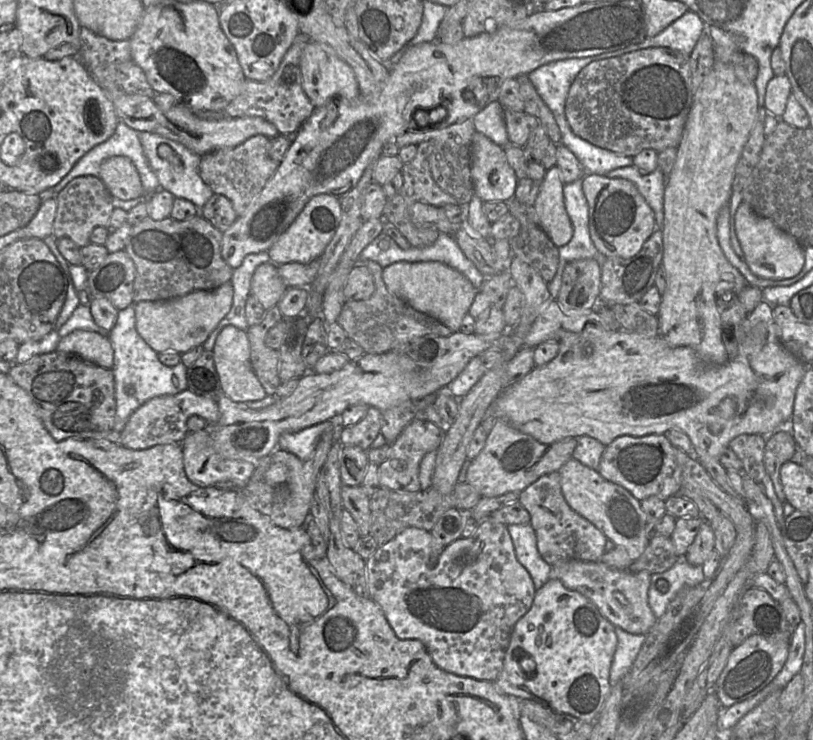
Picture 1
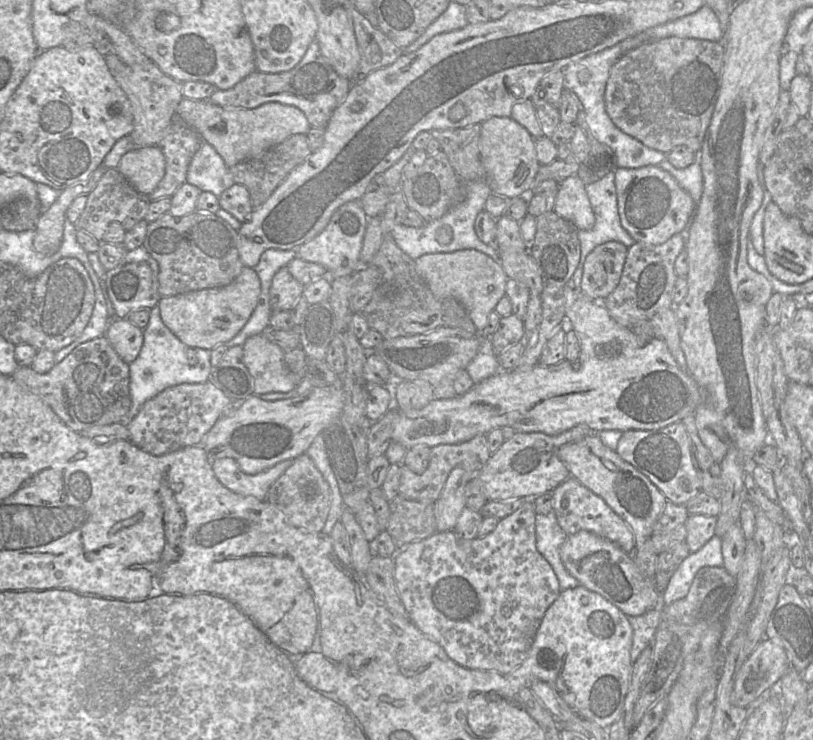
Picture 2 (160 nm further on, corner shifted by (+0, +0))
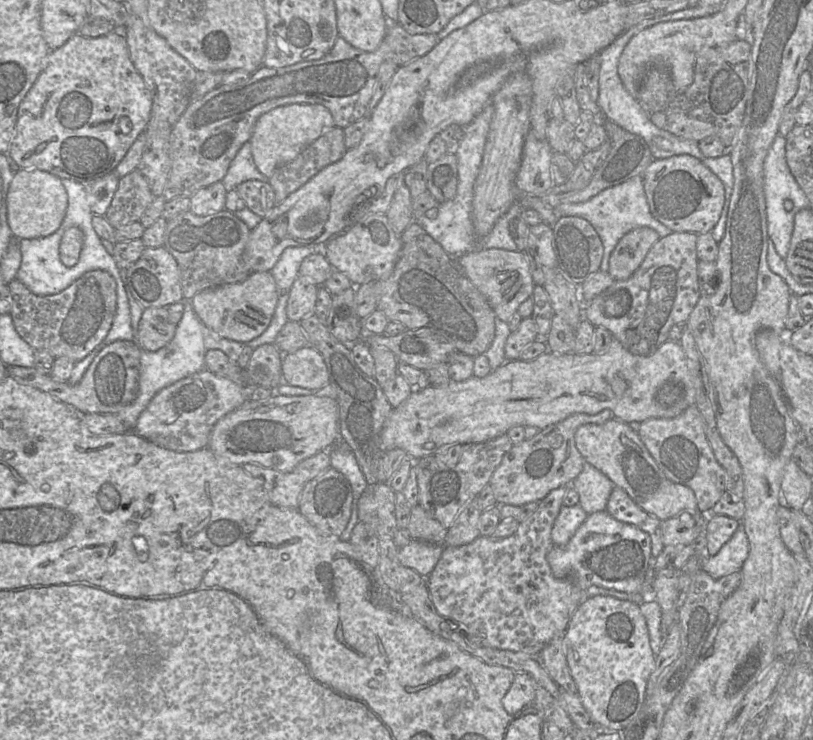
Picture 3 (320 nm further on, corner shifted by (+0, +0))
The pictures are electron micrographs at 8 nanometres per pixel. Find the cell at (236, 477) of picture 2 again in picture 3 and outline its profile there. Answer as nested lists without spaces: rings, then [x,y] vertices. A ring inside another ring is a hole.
[[[329,450],[317,453],[288,472],[279,472],[263,466],[246,463],[243,469],[251,476],[262,479],[269,500],[276,506],[296,509],[307,482],[331,467]]]

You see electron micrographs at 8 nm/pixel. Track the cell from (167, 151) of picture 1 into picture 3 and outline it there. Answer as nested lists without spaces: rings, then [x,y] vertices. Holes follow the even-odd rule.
[[[246,142],[232,160],[221,183],[227,191],[232,191],[238,185],[250,180],[267,182],[268,178],[257,169],[253,161],[251,145]]]

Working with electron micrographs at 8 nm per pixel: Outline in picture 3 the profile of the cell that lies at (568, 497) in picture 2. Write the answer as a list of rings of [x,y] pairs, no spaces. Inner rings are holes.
[[[615,487],[605,507],[613,518],[623,523],[638,527],[652,537],[652,554],[659,556],[665,547],[660,536],[661,520],[640,508],[629,495],[619,487]]]

